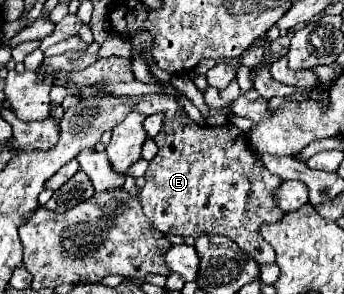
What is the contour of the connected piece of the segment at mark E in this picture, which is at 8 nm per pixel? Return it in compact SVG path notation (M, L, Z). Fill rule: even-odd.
M141 95L141 105L137 105L137 111L145 115L151 115L155 111L165 113L165 125L161 133L153 139L159 147L159 153L149 163L149 169L145 173L145 185L139 193L143 213L151 219L153 227L165 235L175 233L195 239L201 235L225 235L231 241L235 241L259 265L275 263L275 253L271 245L267 245L259 235L259 225L263 221L279 221L285 215L279 209L277 199L273 197L277 185L281 185L283 179L265 169L263 161L249 145L247 133L229 123L219 127L195 123L183 111L179 99L171 95Z

